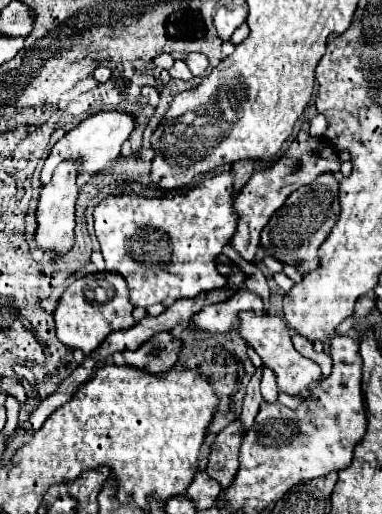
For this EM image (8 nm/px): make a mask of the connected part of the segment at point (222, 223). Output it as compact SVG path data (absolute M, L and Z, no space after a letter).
M224 171L180 195L148 199L134 193L124 193L108 195L104 201L100 201L100 205L96 205L94 229L102 247L106 271L116 271L126 279L134 307L150 307L154 303L172 305L182 297L196 297L228 283L228 279L216 269L216 257L222 253L222 247L232 239L238 227L234 195L234 171Z

